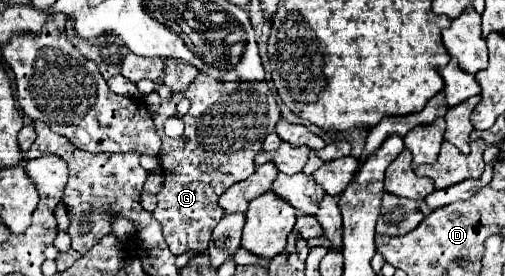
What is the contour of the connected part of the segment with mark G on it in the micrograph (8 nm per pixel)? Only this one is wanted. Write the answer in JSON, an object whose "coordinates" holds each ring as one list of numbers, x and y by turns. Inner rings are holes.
{"coordinates":[[199,72,199,76,193,80,193,84,189,84,187,90,175,92,169,100,161,102,161,108,157,110,153,120,155,130,163,140,159,150,163,188,157,194,157,208,153,212,153,218,161,224,163,238,175,256,207,250,211,232,225,214,217,204,221,194,231,184,241,182,255,172,257,166,253,158,261,152,265,136,275,130,279,118,279,104,265,80,221,82],[181,98,191,100,191,110,185,116,177,112,177,102],[169,116,183,120,183,136,165,136,163,124]]}

